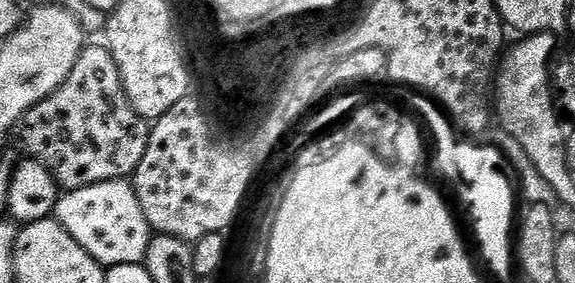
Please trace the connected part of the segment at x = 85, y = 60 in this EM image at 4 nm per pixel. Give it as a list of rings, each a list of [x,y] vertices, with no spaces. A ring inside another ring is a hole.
[[[87,46],[81,51],[75,62],[75,70],[71,70],[67,82],[63,82],[55,94],[34,106],[23,121],[28,155],[48,166],[58,184],[67,192],[99,182],[132,177],[149,149],[150,121],[142,118],[131,106],[115,58],[109,53],[108,47],[100,47]]]

